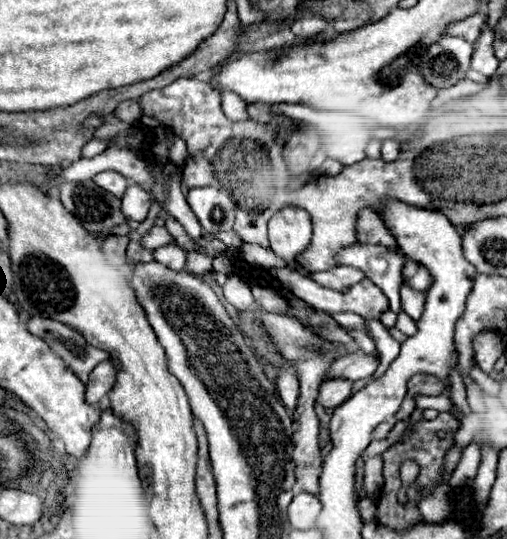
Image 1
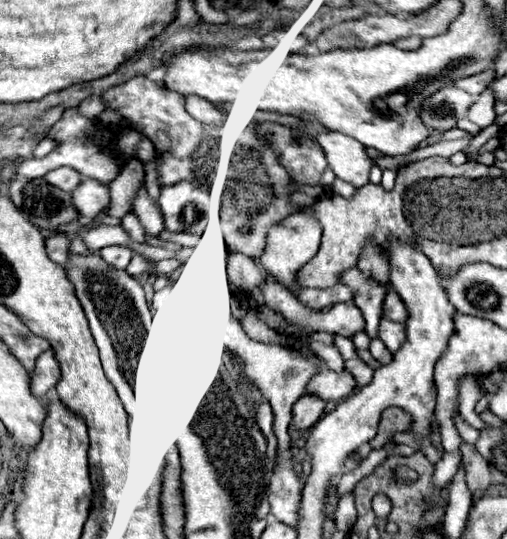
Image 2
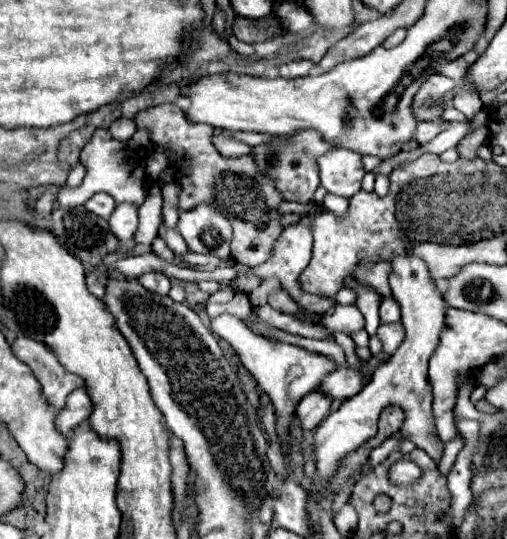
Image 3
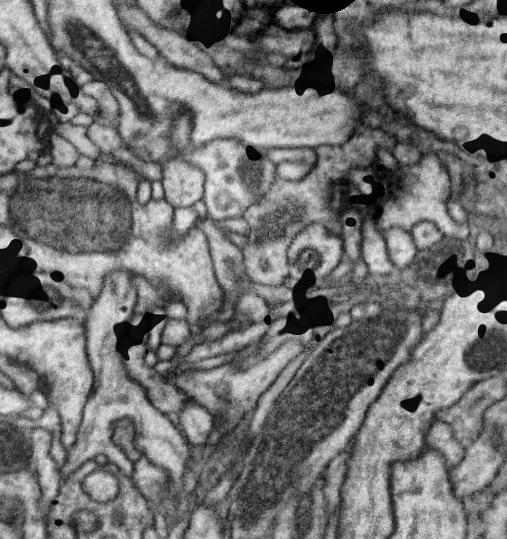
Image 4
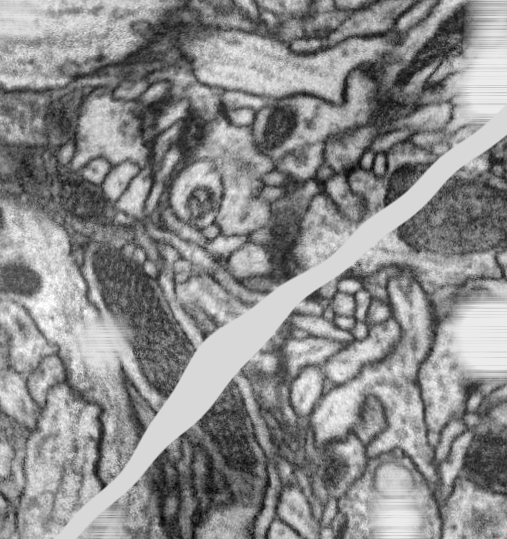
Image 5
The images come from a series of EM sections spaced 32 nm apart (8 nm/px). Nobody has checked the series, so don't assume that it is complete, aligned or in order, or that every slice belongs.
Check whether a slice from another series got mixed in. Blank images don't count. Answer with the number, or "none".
none

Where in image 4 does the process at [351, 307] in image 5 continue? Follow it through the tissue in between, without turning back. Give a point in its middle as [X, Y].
[176, 334]

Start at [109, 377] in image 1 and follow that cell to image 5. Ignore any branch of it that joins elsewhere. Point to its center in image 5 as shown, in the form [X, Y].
[51, 371]

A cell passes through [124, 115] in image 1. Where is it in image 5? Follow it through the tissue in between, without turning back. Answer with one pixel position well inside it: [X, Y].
[129, 91]

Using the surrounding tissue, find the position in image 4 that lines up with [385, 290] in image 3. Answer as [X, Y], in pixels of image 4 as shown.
[141, 303]

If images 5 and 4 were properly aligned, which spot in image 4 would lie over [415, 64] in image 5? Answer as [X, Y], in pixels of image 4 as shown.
[134, 92]

